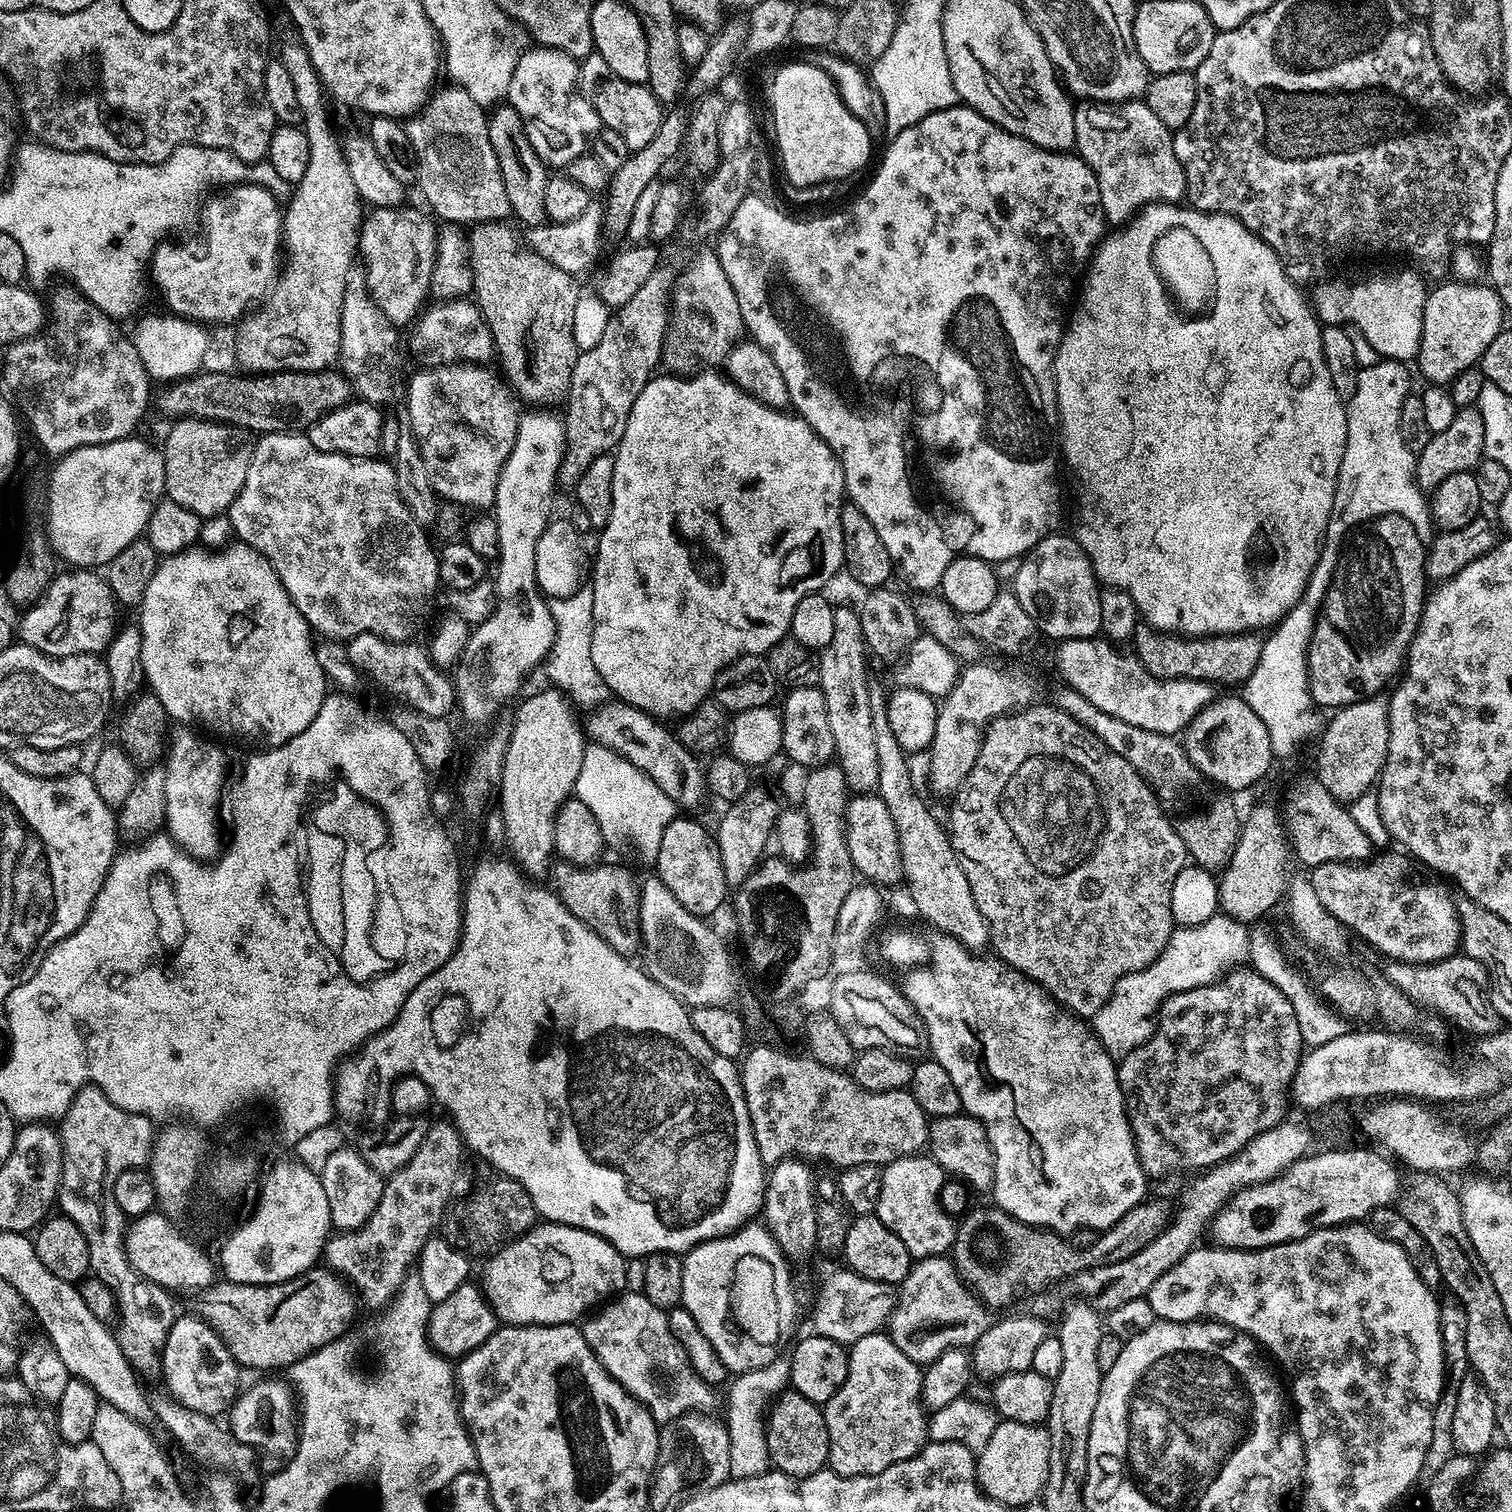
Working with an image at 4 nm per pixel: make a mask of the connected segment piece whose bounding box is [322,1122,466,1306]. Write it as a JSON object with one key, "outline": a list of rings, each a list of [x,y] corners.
{"outline":[[[433,1123],[414,1158],[384,1180],[384,1193],[368,1221],[352,1232],[333,1235],[325,1244],[322,1256],[325,1261],[328,1259],[327,1267],[351,1281],[363,1299],[365,1296],[379,1306],[387,1305],[407,1275],[406,1268],[417,1263],[421,1246],[435,1233],[435,1228],[437,1231],[449,1207],[448,1195],[460,1172],[463,1152],[466,1145],[455,1124]]]}

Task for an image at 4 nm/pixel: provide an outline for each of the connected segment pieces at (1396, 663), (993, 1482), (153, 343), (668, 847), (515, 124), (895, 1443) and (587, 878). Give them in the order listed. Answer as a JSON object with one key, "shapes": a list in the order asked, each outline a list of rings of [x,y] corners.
{"shapes":[[[[1398,514],[1378,516],[1374,520],[1367,521],[1359,530],[1351,533],[1346,547],[1340,553],[1340,561],[1334,570],[1334,578],[1330,582],[1328,593],[1324,599],[1324,604],[1320,607],[1320,614],[1316,618],[1316,625],[1308,643],[1308,689],[1312,695],[1312,700],[1321,709],[1339,710],[1346,704],[1357,704],[1363,700],[1379,697],[1383,693],[1380,691],[1384,687],[1387,689],[1397,679],[1398,673],[1401,671],[1408,655],[1408,645],[1412,643],[1412,639],[1416,636],[1416,627],[1420,624],[1420,615],[1424,612],[1424,601],[1426,599],[1426,588],[1424,592],[1424,584],[1426,585],[1424,574],[1425,555],[1425,541],[1420,540],[1414,530],[1414,526],[1410,526],[1410,522],[1406,522],[1406,518],[1402,518]]],[[[1001,1419],[975,1461],[980,1491],[989,1500],[997,1500],[1010,1510],[1020,1510],[1025,1504],[1039,1501],[1050,1470],[1050,1438],[1043,1427]]],[[[148,314],[142,317],[130,338],[149,379],[162,380],[164,384],[195,375],[203,367],[208,348],[208,336],[203,325],[187,317],[167,315]]],[[[675,818],[665,828],[661,845],[658,846],[658,856],[654,865],[655,875],[668,887],[670,894],[682,902],[690,914],[708,918],[711,912],[725,907],[730,885],[720,857],[720,847],[711,831],[707,832],[696,820]]],[[[507,102],[491,109],[488,116],[488,133],[490,146],[494,146],[494,154],[498,158],[498,170],[502,170],[502,183],[506,185],[506,198],[510,198],[512,216],[528,224],[529,229],[549,223],[546,214],[546,182],[550,172],[544,159],[534,150],[534,146],[530,146],[526,126],[518,110],[514,110]]],[[[883,1331],[858,1338],[858,1342],[854,1342],[850,1346],[850,1351],[848,1353],[848,1373],[846,1374],[846,1382],[842,1382],[842,1386],[834,1394],[834,1398],[830,1398],[827,1404],[823,1405],[822,1408],[824,1417],[826,1418],[826,1430],[830,1438],[827,1467],[831,1468],[832,1471],[838,1473],[840,1476],[869,1476],[870,1474],[878,1474],[882,1470],[886,1470],[886,1466],[894,1466],[906,1458],[920,1455],[920,1449],[924,1447],[926,1441],[929,1439],[926,1410],[920,1403],[921,1375],[921,1365],[914,1363],[910,1358],[906,1358],[906,1354],[902,1354],[902,1350],[898,1350],[898,1346],[894,1346],[892,1339]]],[[[563,862],[557,863],[550,872],[550,876],[556,879],[554,891],[566,906],[566,910],[570,910],[570,914],[574,914],[574,918],[578,918],[583,924],[588,925],[589,928],[593,928],[610,947],[618,950],[618,954],[631,957],[633,955],[632,951],[635,948],[637,951],[642,944],[640,934],[640,888],[638,887],[638,880],[636,884],[635,878],[626,869],[619,868],[616,864],[604,863],[600,862],[595,866],[580,867]]]]}

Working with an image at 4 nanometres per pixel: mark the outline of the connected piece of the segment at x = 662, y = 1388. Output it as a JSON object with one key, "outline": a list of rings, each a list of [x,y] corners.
{"outline":[[[625,1291],[609,1299],[596,1311],[582,1324],[584,1337],[592,1347],[592,1353],[599,1358],[600,1365],[635,1400],[639,1400],[657,1422],[667,1422],[683,1412],[709,1407],[707,1404],[712,1400],[713,1389],[702,1378],[698,1378],[690,1366],[682,1346],[670,1330],[665,1309],[654,1306],[654,1302],[650,1302],[643,1291]]]}

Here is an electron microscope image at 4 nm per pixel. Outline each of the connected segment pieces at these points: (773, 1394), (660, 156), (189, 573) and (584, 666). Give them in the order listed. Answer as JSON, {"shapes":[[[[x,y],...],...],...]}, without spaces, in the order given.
{"shapes":[[[[778,1354],[766,1366],[739,1373],[727,1385],[727,1388],[729,1387],[728,1416],[726,1415],[726,1427],[730,1438],[729,1477],[744,1480],[747,1476],[761,1476],[763,1472],[769,1471],[766,1413],[776,1397],[789,1387],[791,1375],[791,1359],[787,1355]]],[[[678,104],[663,113],[658,133],[644,147],[635,149],[620,168],[610,175],[604,189],[604,204],[601,203],[601,229],[605,233],[627,235],[630,220],[634,216],[637,202],[649,182],[659,177],[658,173],[666,162],[672,159],[683,147],[684,137],[687,133],[687,120],[690,115],[689,108]]],[[[235,543],[228,544],[225,548],[218,549],[217,552],[207,552],[206,549],[200,548],[201,546],[192,546],[187,550],[175,552],[172,556],[163,557],[157,563],[154,578],[150,578],[150,586],[146,586],[146,594],[140,599],[138,605],[144,678],[151,695],[159,698],[173,721],[192,722],[188,720],[204,719],[205,726],[209,728],[207,731],[217,732],[217,734],[212,733],[217,737],[237,736],[240,740],[253,740],[256,744],[264,744],[260,746],[265,749],[277,748],[288,744],[290,738],[302,734],[302,730],[306,730],[306,726],[314,722],[318,710],[324,704],[325,695],[329,691],[329,681],[326,679],[326,669],[320,662],[317,649],[315,647],[312,649],[314,633],[309,628],[304,615],[298,610],[298,606],[294,606],[286,586],[282,586],[274,566],[270,566],[267,558],[248,544]]],[[[580,587],[569,597],[549,599],[548,610],[553,618],[553,640],[542,664],[548,675],[547,683],[563,692],[574,704],[607,701],[610,696],[608,687],[602,674],[598,674],[598,666],[594,666],[594,658],[590,658],[590,642],[594,634],[594,594],[591,587]]]]}

